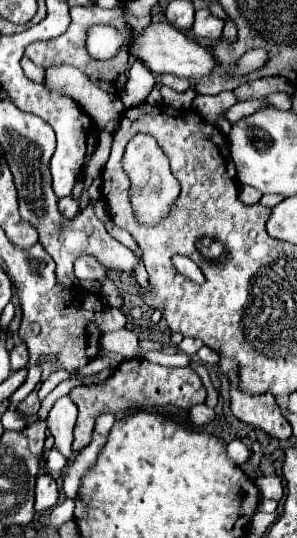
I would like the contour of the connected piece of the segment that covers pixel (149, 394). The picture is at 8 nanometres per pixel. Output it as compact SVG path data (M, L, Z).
M144 358L124 360L112 376L102 384L76 386L70 392L72 402L78 406L78 420L74 430L74 450L82 450L92 442L96 418L100 414L128 414L134 410L190 410L206 400L206 390L192 368L168 368L152 364Z

